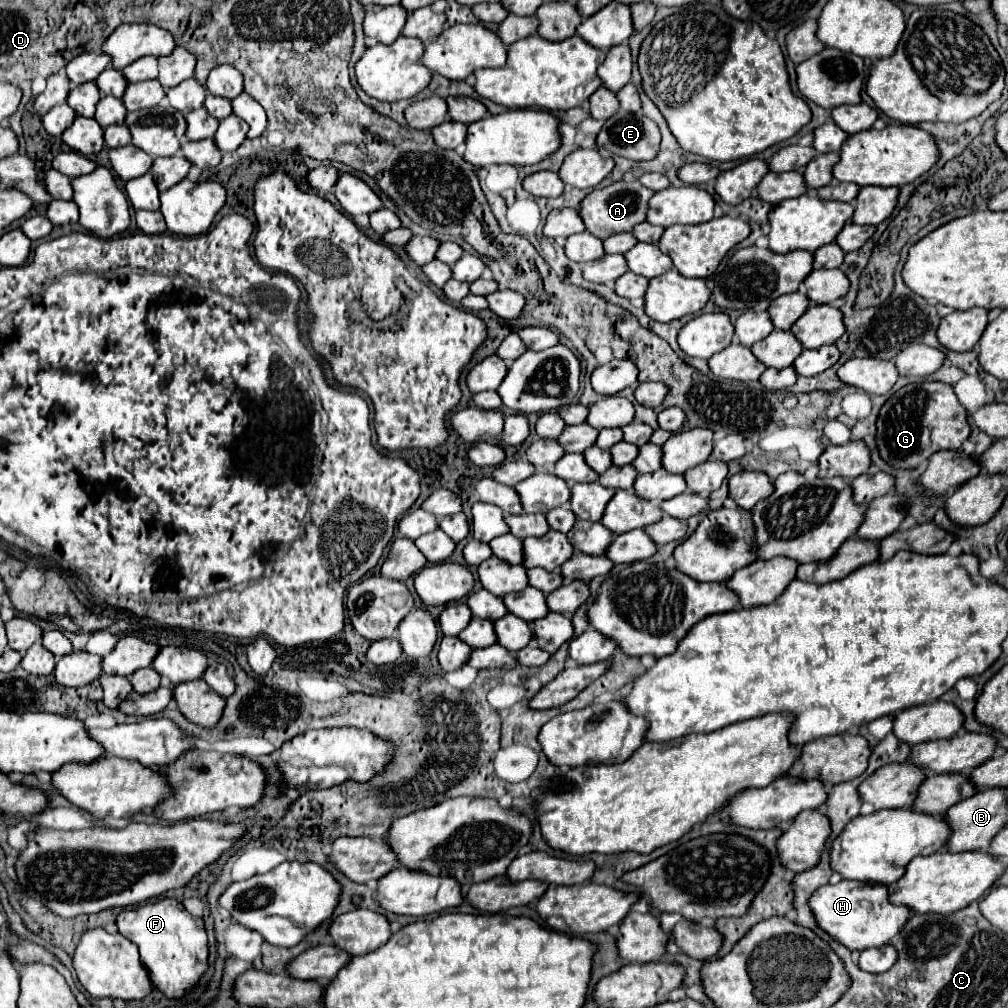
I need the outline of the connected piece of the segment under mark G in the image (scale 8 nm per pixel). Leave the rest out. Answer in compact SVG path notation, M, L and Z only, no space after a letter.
M913 382L897 390L881 408L877 418L877 446L881 458L895 468L925 466L929 456L939 450L957 450L969 438L967 412L961 406L953 386L945 382Z

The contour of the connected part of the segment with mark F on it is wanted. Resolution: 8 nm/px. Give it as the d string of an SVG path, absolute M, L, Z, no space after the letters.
M163 898L133 910L123 910L117 916L117 928L125 938L137 944L141 962L149 970L153 986L169 1000L179 1000L199 986L209 968L209 940L203 918L191 916L179 900Z

